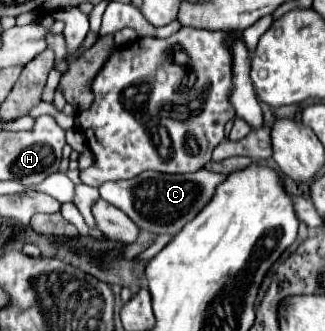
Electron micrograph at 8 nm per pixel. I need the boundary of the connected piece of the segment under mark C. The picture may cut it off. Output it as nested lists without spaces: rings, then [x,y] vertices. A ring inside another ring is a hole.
[[[200,168],[190,174],[162,174],[162,172],[148,170],[138,174],[132,180],[106,182],[98,190],[102,200],[126,212],[132,218],[132,222],[138,224],[142,230],[154,236],[164,232],[170,236],[176,236],[214,198],[216,186],[224,180],[226,180],[226,174],[214,174],[206,168]]]

